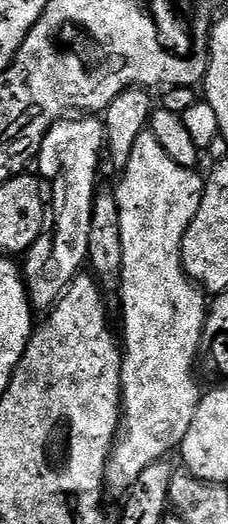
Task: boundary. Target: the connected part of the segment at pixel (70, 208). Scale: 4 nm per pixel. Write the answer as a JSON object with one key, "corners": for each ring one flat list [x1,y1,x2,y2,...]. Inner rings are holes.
{"corners":[[85,114,80,118,66,118,63,120,58,120,55,126,51,126,47,130,47,134,43,138,43,142,41,143,41,149,37,152,37,158,35,161,36,168,41,169,40,175,44,177,46,181,47,179,53,183,53,194,51,198,51,232,53,228,53,237,49,240,49,249,46,250,45,256,37,256,33,261,29,264,29,269,26,267,24,269,23,275,27,281,27,288,29,293,29,299,34,307,37,310,48,310,53,307,54,304,57,303,58,300,61,299,61,296,67,291,69,283,74,280,77,275,86,267,87,261,89,259,89,243,91,242,91,218,93,217,93,198,97,194,97,189,99,187,99,181,97,181,97,167,101,164,101,156,103,160,103,153,106,151,107,141,105,139,105,125,102,123,100,119,96,115,93,114]]}

